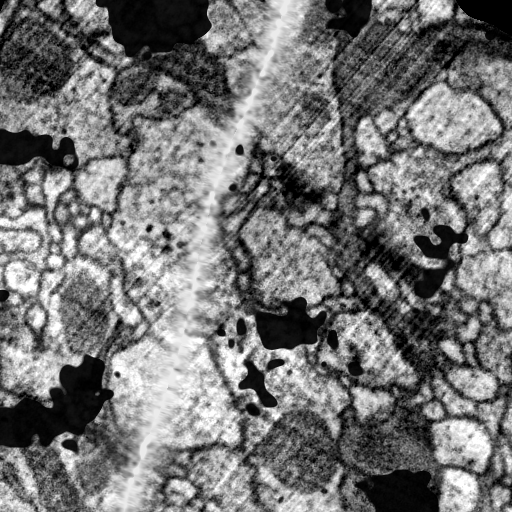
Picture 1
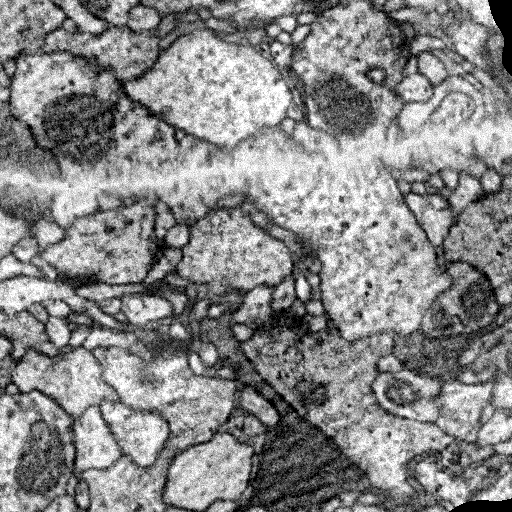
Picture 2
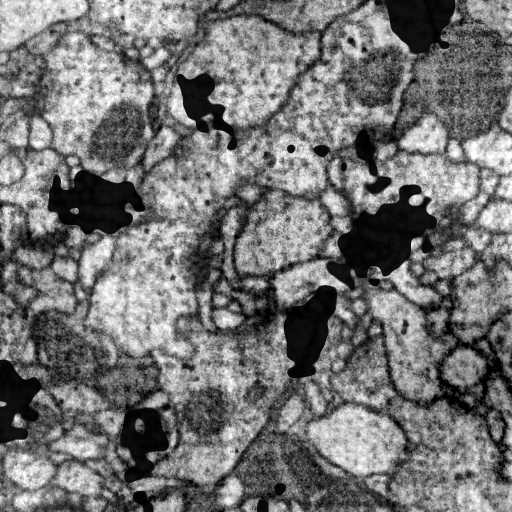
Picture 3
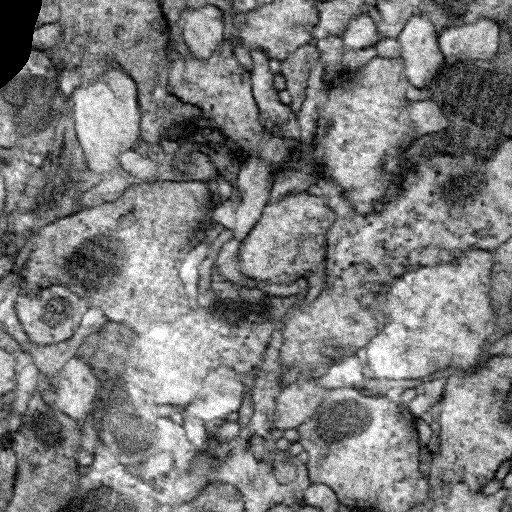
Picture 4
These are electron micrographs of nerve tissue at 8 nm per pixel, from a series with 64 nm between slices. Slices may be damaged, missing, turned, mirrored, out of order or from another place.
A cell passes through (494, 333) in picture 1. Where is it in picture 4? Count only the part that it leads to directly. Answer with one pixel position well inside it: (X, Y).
(351, 2)

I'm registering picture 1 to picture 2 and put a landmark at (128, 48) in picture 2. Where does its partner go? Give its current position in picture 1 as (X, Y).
(208, 480)

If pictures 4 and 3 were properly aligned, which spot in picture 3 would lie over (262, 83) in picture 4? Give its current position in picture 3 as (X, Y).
(424, 294)

